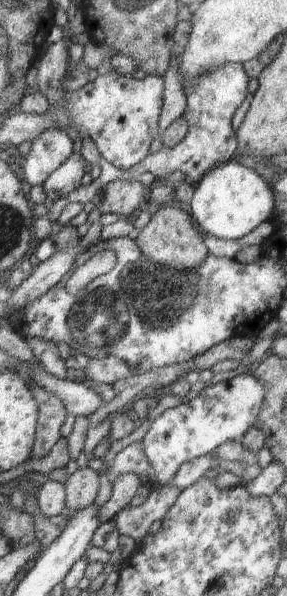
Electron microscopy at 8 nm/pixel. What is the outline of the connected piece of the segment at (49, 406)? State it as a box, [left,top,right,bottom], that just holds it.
[28,380,68,459]

